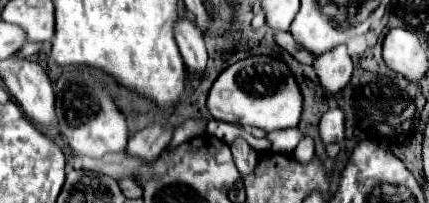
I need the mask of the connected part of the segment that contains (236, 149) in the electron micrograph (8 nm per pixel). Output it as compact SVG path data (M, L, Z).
M236 139L236 141L230 145L230 149L232 149L234 163L236 167L238 167L238 171L240 171L240 175L244 177L244 175L252 173L252 169L254 169L256 163L258 163L258 153L256 153L244 139Z

